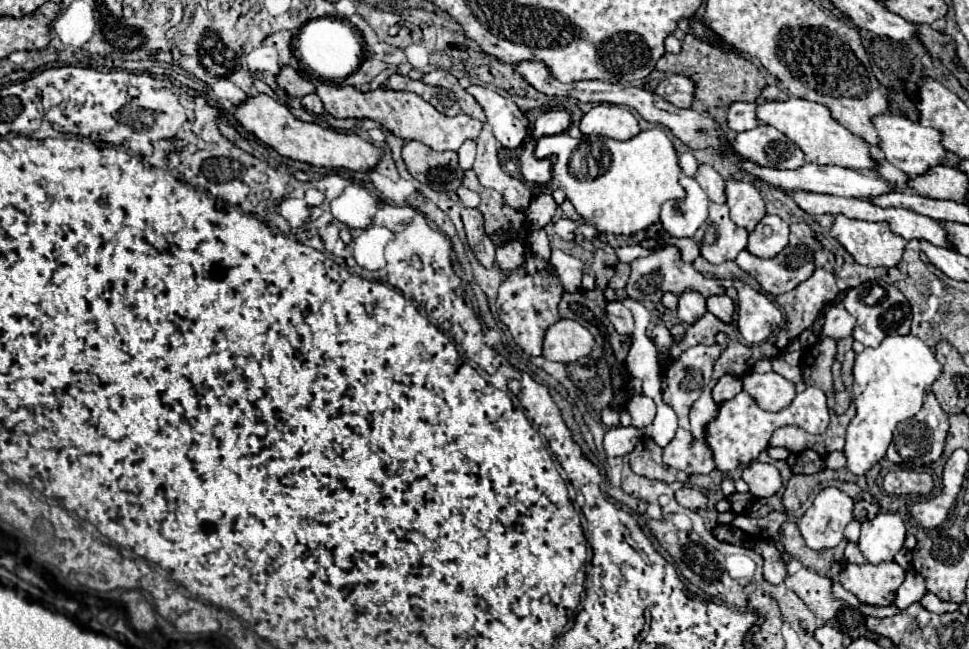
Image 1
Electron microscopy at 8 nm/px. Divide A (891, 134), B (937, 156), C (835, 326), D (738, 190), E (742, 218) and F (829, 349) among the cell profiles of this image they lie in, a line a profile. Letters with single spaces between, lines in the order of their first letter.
A B
C
D E
F

